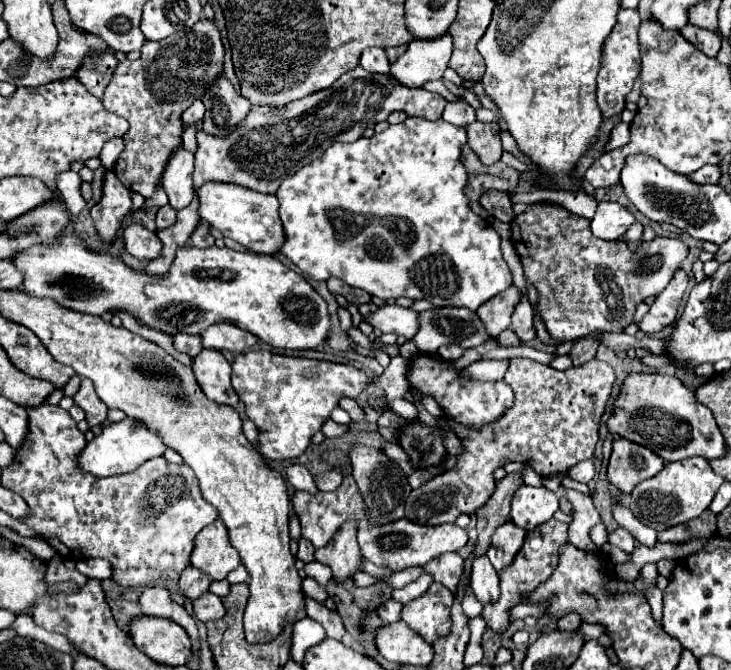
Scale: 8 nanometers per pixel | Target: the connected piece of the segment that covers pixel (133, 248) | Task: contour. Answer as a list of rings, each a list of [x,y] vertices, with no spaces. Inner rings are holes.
[[[132,223],[124,229],[124,243],[126,251],[138,259],[156,259],[160,257],[162,241],[156,233],[148,231],[140,223]]]

